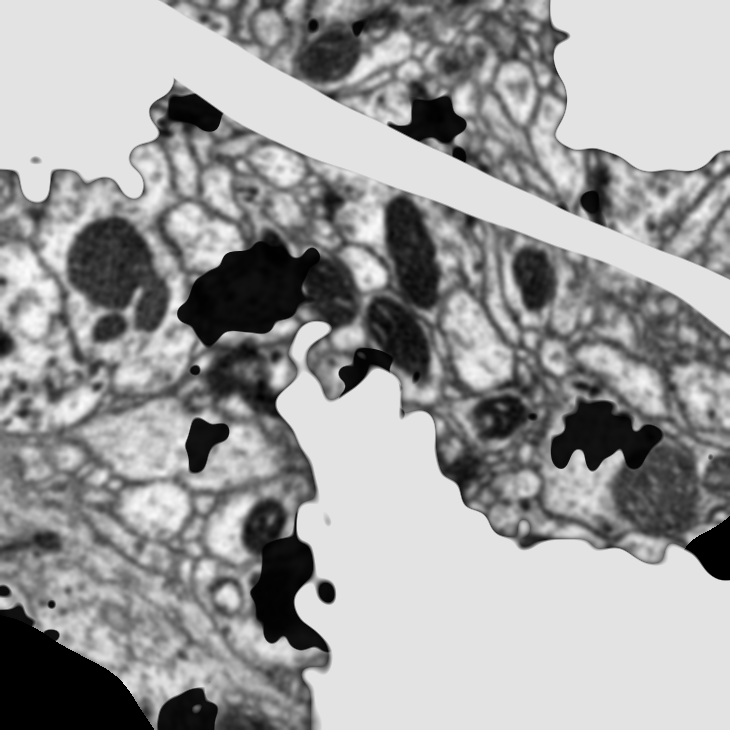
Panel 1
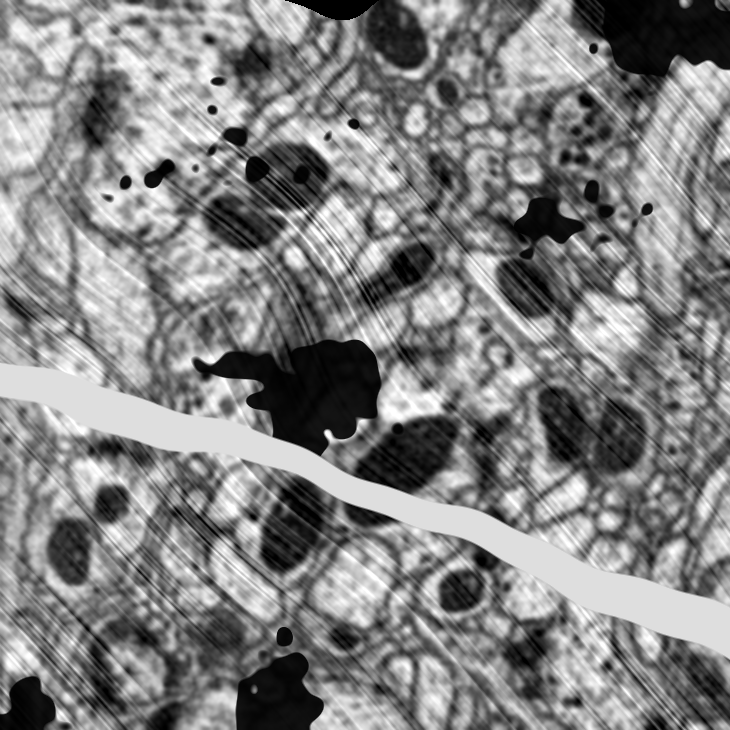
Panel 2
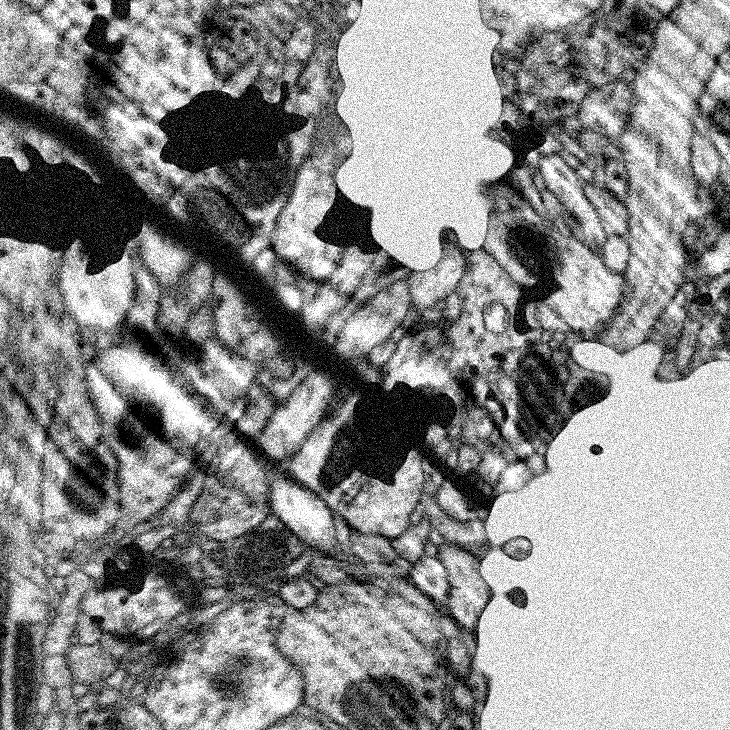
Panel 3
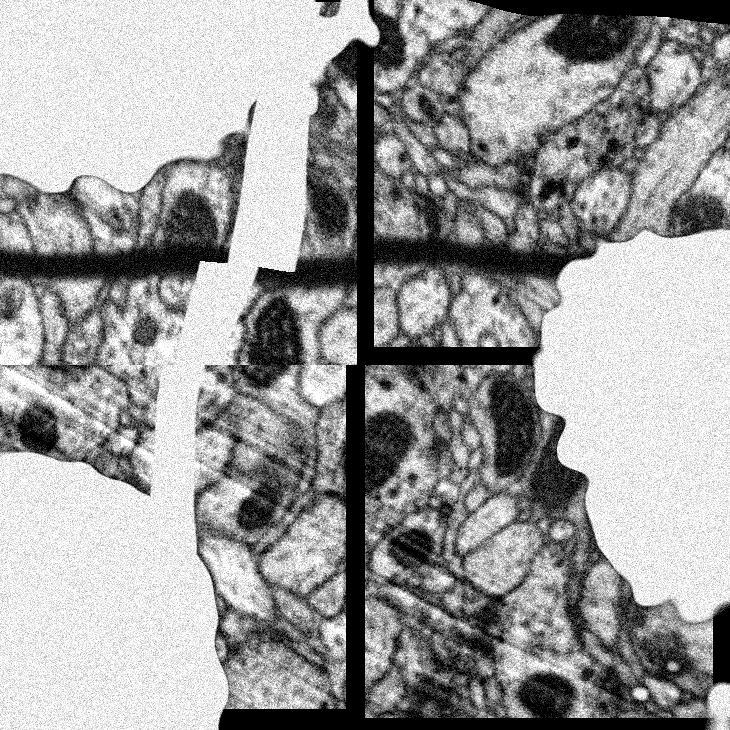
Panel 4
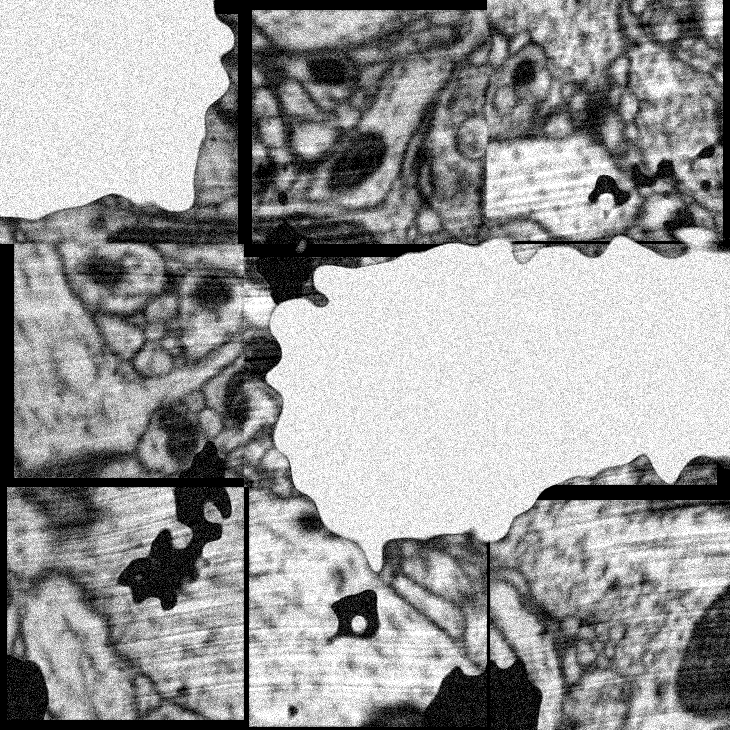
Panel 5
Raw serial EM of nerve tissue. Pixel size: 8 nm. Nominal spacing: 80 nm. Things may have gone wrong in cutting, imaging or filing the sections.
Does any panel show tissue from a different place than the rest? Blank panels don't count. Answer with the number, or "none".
5

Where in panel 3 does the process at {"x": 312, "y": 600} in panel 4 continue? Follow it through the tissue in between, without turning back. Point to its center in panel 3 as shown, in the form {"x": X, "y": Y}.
{"x": 411, "y": 547}

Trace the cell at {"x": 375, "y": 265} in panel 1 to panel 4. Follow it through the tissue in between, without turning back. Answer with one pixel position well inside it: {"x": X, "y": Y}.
{"x": 329, "y": 374}

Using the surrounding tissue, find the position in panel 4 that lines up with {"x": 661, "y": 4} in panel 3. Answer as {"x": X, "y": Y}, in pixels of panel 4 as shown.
{"x": 670, "y": 93}

